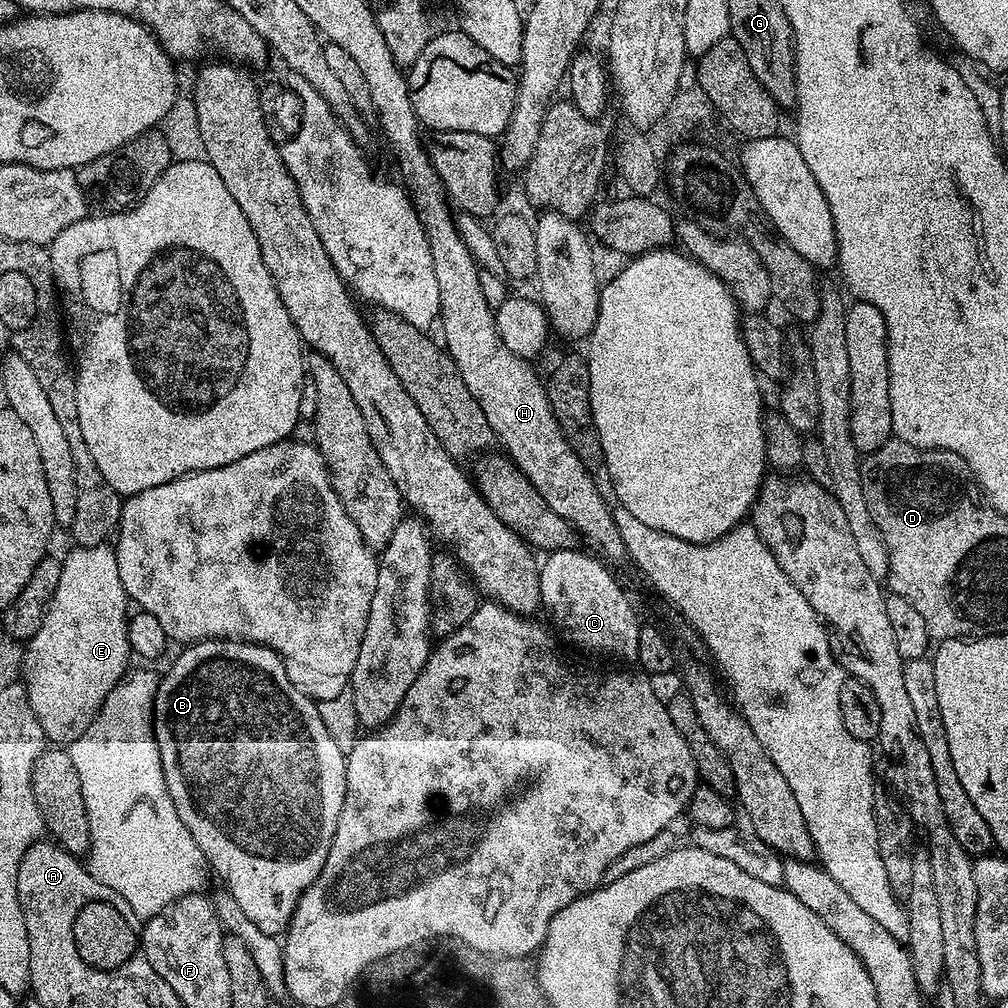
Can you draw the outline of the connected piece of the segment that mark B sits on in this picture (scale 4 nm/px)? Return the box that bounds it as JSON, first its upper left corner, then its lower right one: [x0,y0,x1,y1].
[152,640,346,937]

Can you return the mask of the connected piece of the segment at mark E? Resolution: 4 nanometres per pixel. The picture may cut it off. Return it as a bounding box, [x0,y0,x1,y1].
[22,543,132,746]

